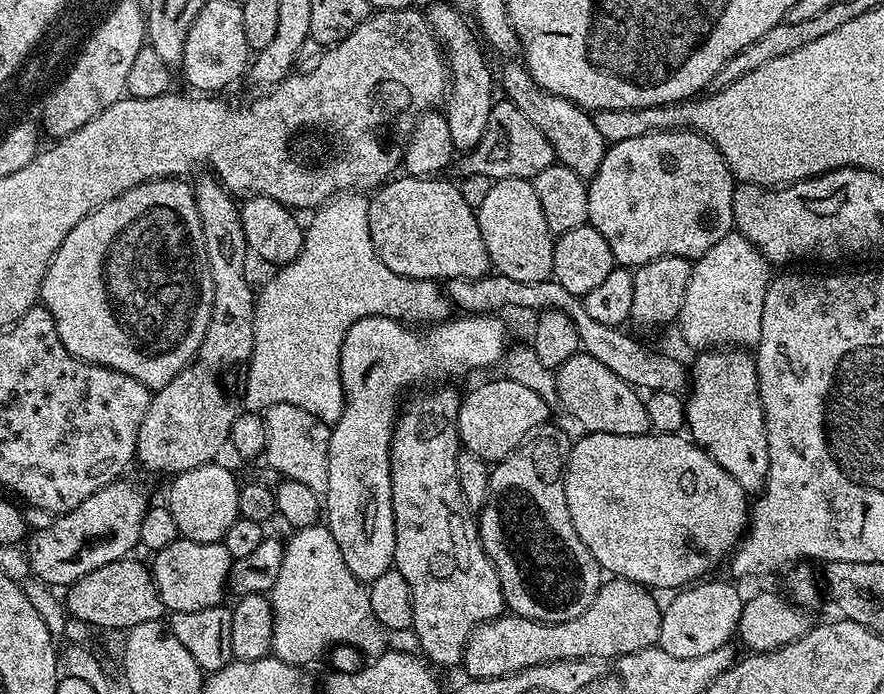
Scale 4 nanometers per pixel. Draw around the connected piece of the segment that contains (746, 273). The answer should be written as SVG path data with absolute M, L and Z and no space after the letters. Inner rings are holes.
M733 230L724 236L706 254L692 265L690 286L686 286L686 298L678 317L680 336L695 350L711 350L717 346L739 346L748 350L757 344L762 334L762 302L766 302L766 290L770 279L768 259L745 236Z

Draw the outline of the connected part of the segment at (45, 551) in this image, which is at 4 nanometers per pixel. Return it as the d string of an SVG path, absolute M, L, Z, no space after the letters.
M128 478L113 480L112 483L102 486L102 490L90 494L90 498L86 498L86 502L82 502L74 510L57 515L51 528L38 529L27 537L26 551L31 575L49 586L70 586L78 578L90 574L90 570L98 570L110 562L125 559L131 553L128 551L139 545L142 518L148 507L150 500L136 489Z

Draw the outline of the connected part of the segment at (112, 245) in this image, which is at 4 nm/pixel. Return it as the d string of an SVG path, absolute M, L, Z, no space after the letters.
M180 178L166 180L147 180L145 184L134 186L126 190L118 198L106 202L98 210L91 212L58 246L54 258L44 275L44 281L40 287L39 303L54 318L54 326L58 330L58 338L62 338L62 346L70 350L80 360L91 364L101 364L104 368L113 368L146 386L155 390L166 386L174 374L178 374L192 361L202 338L206 334L206 326L210 322L212 313L212 283L210 282L210 270L206 262L206 250L202 242L202 226L198 222L198 210L192 197L192 185Z

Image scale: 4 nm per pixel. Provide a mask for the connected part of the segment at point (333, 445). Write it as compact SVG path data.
M460 314L433 323L423 330L392 320L389 316L362 318L354 322L354 326L346 330L346 338L342 338L340 377L344 387L344 413L336 424L331 425L329 434L329 488L321 496L298 481L284 478L275 488L276 516L284 519L289 529L308 528L321 519L320 501L324 501L328 507L326 527L334 534L334 542L338 542L338 550L342 550L342 562L350 566L350 574L362 582L371 582L378 578L378 574L386 574L386 570L394 564L392 555L396 541L388 448L392 444L392 431L396 428L396 418L402 408L400 395L411 384L424 384L427 380L448 382L451 376L464 376L475 368L499 365L510 344L508 328L499 319L501 317L496 314Z

